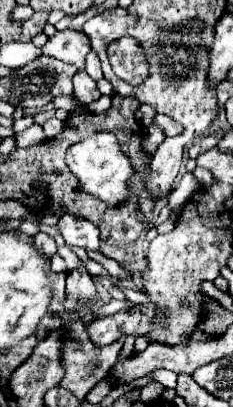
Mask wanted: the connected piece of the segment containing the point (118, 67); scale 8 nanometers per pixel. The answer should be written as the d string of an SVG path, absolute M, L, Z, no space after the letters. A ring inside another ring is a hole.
M120 37L108 47L108 59L118 77L138 87L148 77L148 61L144 49L132 37Z

